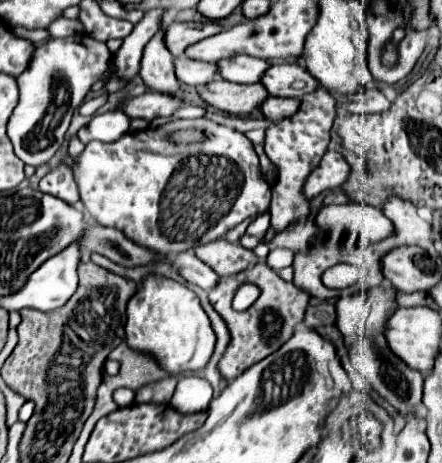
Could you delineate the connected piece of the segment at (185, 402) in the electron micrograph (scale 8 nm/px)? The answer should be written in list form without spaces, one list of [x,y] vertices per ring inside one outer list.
[[[182,376],[176,392],[170,400],[170,406],[176,408],[182,414],[190,414],[190,412],[204,412],[208,410],[208,404],[212,400],[212,386],[210,382],[206,382],[204,378],[198,376]]]

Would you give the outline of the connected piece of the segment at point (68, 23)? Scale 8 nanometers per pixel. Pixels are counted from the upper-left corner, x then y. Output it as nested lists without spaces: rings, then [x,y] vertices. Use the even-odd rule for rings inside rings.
[[[58,18],[54,20],[54,24],[50,24],[48,34],[52,38],[66,38],[66,36],[74,36],[82,32],[82,24],[78,20],[66,20],[66,18]]]

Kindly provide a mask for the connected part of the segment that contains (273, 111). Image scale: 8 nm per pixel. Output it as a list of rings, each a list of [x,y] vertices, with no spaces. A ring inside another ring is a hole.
[[[270,96],[258,110],[260,110],[260,112],[264,114],[264,118],[268,118],[268,120],[284,120],[284,118],[292,116],[298,106],[300,106],[298,100],[286,100],[286,98],[278,100],[278,98],[272,98],[272,96]]]

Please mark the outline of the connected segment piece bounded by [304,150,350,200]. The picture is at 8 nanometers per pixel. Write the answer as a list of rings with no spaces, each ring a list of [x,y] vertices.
[[[328,150],[322,162],[318,164],[318,168],[308,176],[304,184],[304,196],[312,200],[314,196],[326,192],[328,188],[340,186],[348,178],[348,174],[350,174],[350,166],[346,164],[346,160],[340,154]]]

